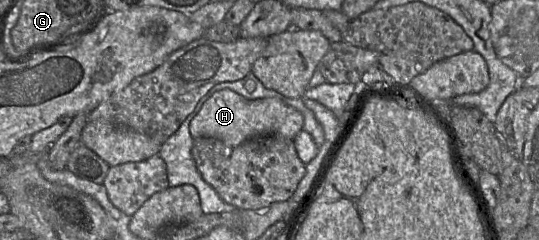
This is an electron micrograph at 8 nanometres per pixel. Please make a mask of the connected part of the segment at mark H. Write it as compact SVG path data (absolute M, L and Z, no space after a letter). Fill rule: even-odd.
M223 89L213 93L190 123L192 138L210 137L221 140L230 147L238 146L260 136L281 136L294 139L303 130L304 117L297 109L272 97L249 100L233 90Z

